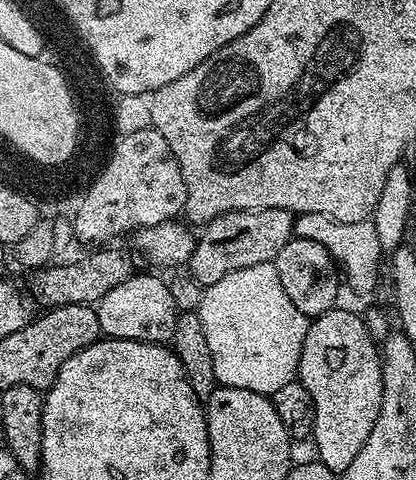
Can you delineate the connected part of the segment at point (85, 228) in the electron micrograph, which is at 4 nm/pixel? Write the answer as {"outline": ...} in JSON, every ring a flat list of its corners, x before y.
{"outline":[[151,126,125,136,116,137,117,145,109,156,109,161,101,168,101,173,89,184,81,205,77,208,77,217,71,220,71,232,89,246,101,246,113,242,116,236,124,232,136,233,138,228,150,228,168,220,177,220,184,213,189,195,167,146,167,138]]}

